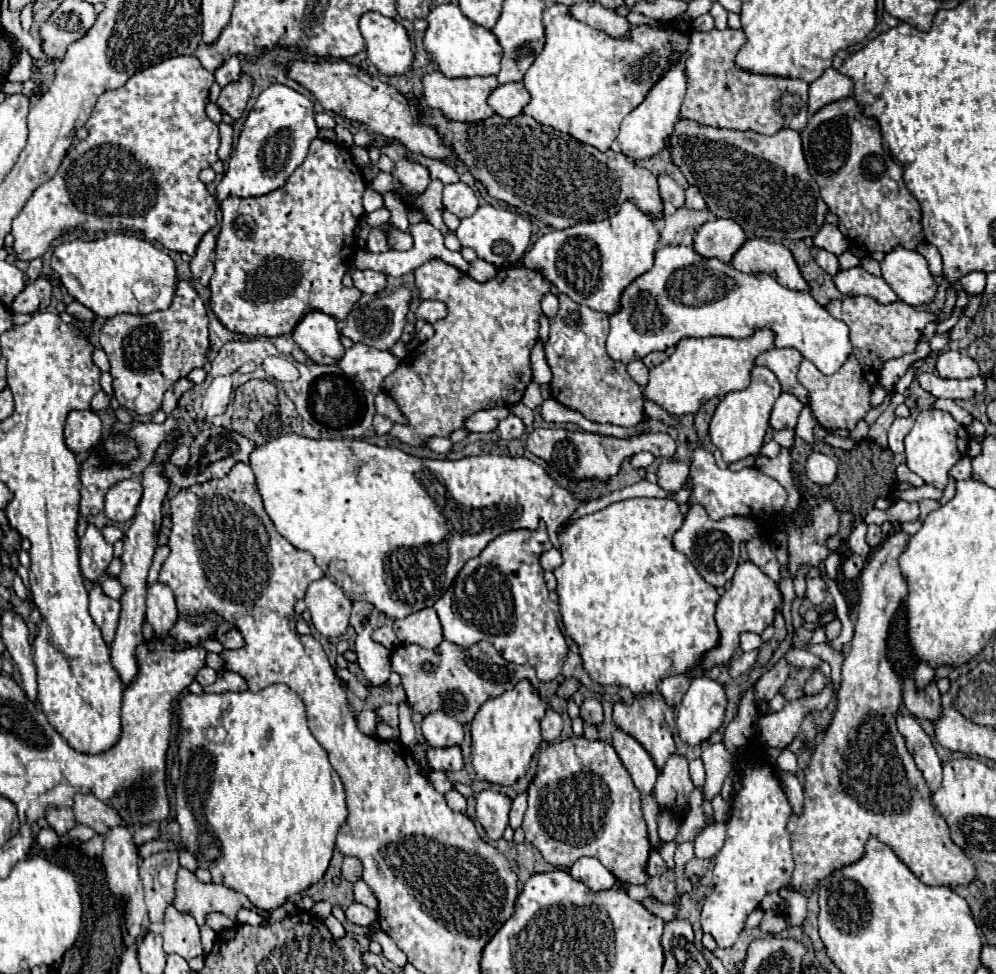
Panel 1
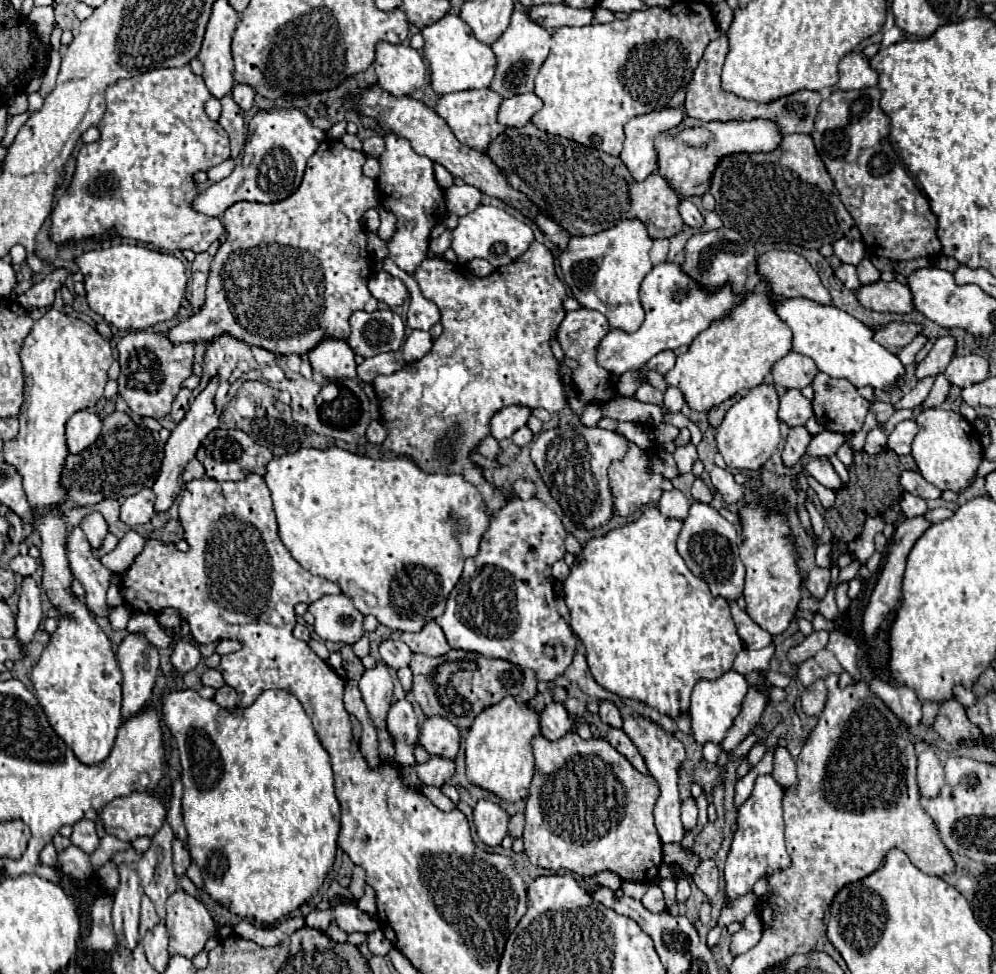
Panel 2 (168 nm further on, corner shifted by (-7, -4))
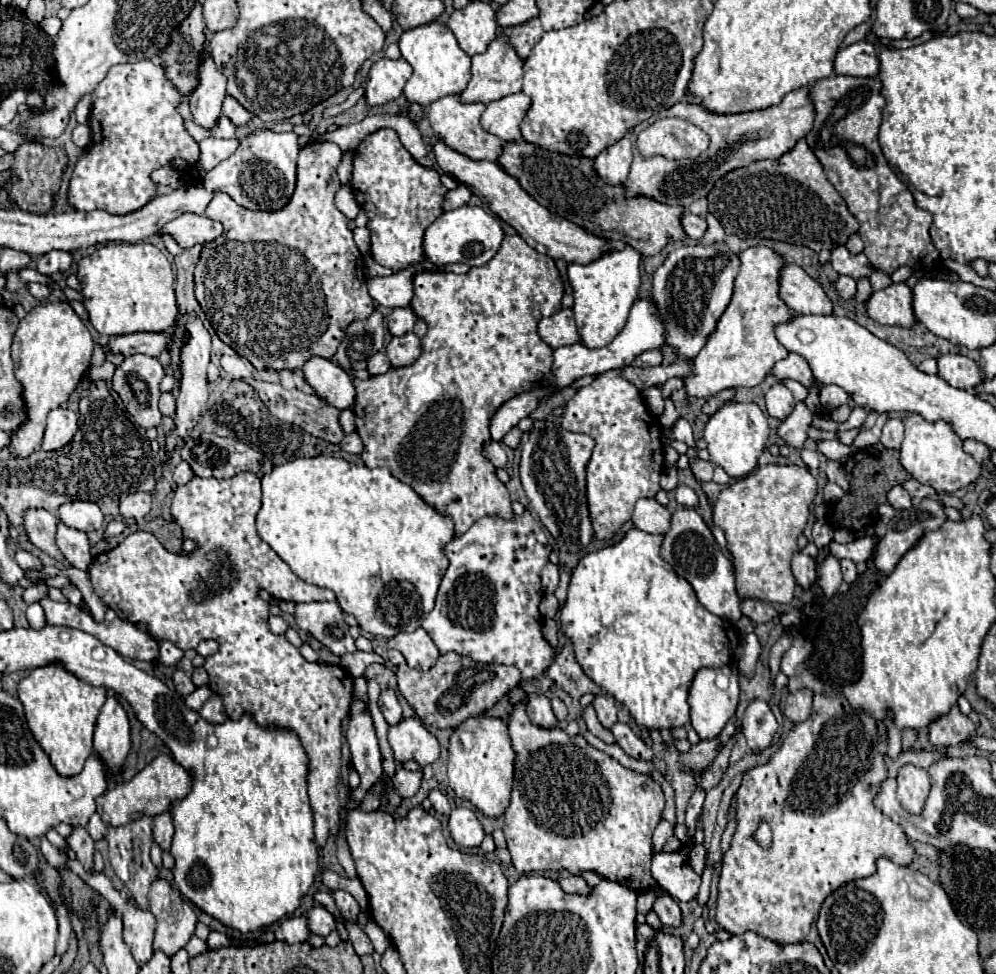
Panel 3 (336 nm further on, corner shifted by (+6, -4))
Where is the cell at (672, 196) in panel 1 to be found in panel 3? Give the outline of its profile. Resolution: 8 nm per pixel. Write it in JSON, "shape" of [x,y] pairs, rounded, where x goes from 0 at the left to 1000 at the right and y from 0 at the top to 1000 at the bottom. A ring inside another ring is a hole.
{"shape":[[[693,217],[685,219],[683,229],[685,229],[687,239],[691,243],[695,243],[695,245],[703,245],[707,241],[707,237],[709,237],[709,227],[705,223],[701,223],[701,221],[695,221]]]}

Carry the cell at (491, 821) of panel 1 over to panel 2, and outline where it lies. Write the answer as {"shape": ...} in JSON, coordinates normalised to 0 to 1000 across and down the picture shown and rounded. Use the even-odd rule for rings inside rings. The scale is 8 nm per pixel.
{"shape":[[[481,822],[475,831],[475,845],[481,861],[491,868],[503,868],[503,861],[509,857],[511,837],[495,822]]]}

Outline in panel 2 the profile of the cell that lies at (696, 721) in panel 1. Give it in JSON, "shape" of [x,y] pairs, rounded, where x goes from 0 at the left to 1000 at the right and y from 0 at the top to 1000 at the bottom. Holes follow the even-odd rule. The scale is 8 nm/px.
{"shape":[[[730,689],[722,697],[704,697],[694,711],[694,746],[696,746],[696,757],[702,763],[724,763],[732,746],[736,744],[738,736],[744,730],[744,722],[752,709],[752,703],[748,695],[740,689]]]}

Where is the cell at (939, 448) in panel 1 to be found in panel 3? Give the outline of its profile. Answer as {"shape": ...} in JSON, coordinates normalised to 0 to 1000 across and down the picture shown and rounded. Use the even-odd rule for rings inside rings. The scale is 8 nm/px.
{"shape":[[[916,424],[910,432],[910,445],[904,459],[904,475],[906,479],[928,498],[938,500],[940,504],[952,504],[958,506],[966,500],[972,500],[982,488],[984,477],[966,461],[966,451],[950,436],[950,432],[930,432],[926,426]]]}

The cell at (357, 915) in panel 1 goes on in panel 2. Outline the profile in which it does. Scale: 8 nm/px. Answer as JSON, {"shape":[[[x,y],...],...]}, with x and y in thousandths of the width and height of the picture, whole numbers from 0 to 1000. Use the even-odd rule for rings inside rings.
{"shape":[[[338,929],[334,933],[334,944],[338,948],[340,954],[344,954],[346,958],[354,958],[354,956],[362,956],[362,958],[370,958],[381,954],[379,946],[372,944],[368,937],[364,937],[362,933],[354,931],[354,929]]]}

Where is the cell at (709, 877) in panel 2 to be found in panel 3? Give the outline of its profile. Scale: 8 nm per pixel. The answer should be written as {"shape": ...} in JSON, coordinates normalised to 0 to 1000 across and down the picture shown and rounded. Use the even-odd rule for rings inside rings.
{"shape":[[[697,866],[695,874],[693,874],[693,888],[701,898],[705,898],[705,894],[707,894],[707,880],[709,880],[707,870],[703,866]]]}

